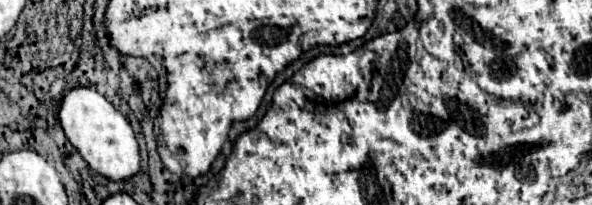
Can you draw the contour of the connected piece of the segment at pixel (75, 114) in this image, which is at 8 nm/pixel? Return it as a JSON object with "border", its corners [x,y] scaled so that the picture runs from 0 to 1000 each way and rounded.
{"border":[[[125,429],[111,449],[98,585],[118,702],[135,741],[159,839],[193,888],[216,878],[236,839],[236,722],[220,595],[162,439]]]}

